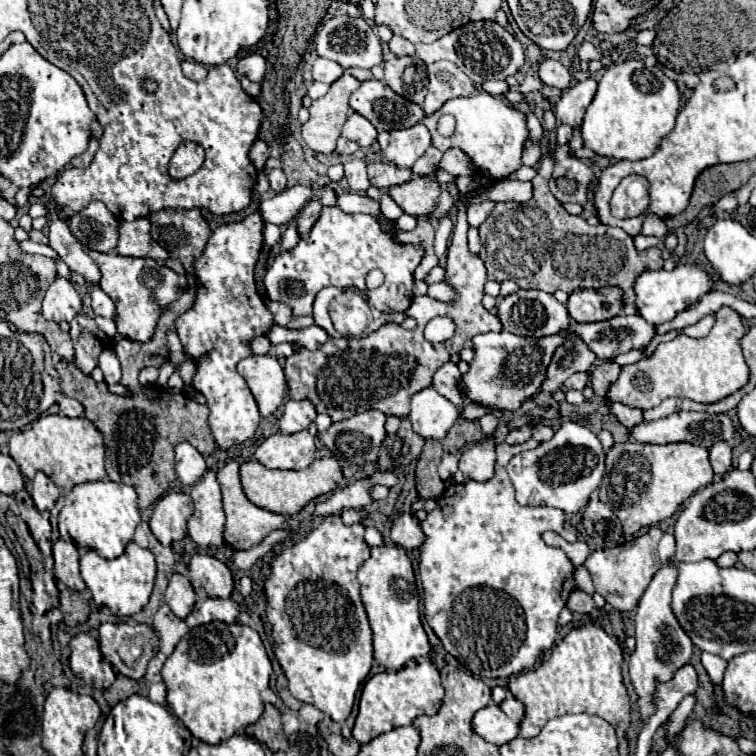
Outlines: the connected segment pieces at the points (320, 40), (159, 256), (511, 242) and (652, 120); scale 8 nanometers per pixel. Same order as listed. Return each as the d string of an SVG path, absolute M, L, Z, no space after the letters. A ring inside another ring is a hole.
M335 16L327 22L323 22L315 32L315 50L319 56L335 60L343 68L359 66L359 68L373 68L377 64L383 64L381 58L381 42L371 24L367 24L363 18L351 18L351 16Z
M137 218L133 222L119 222L119 244L117 252L121 256L139 256L139 258L153 258L153 260L165 260L169 254L163 250L149 234L149 220Z
M549 152L549 154L545 154L543 158L541 158L541 162L539 162L541 166L539 166L539 174L531 180L533 182L533 198L529 200L529 202L525 202L525 204L497 204L495 206L495 210L493 210L493 214L479 226L479 236L481 236L481 252L479 252L479 256L483 258L483 262L485 262L485 268L487 268L487 276L489 276L489 280L495 280L495 282L505 282L505 280L513 280L513 282L517 282L519 284L519 288L525 288L525 290L529 290L529 288L535 288L535 290L543 290L543 292L555 292L555 290L563 290L563 292L573 292L573 290L577 290L577 288L603 288L603 286L621 286L623 288L623 298L625 298L625 304L635 304L635 280L637 280L637 276L641 276L643 272L649 272L649 270L661 270L663 268L663 258L661 258L661 250L659 248L651 248L651 250L643 250L643 252L639 252L637 248L635 248L635 244L633 244L633 236L629 236L627 232L623 232L621 228L613 228L613 226L605 226L605 224L597 224L597 226L589 226L581 216L571 216L561 204L559 204L559 200L549 192L549 186L547 186L547 182L549 182L549 178L551 178L551 172L553 172L553 168L555 168L555 152Z
M627 60L611 66L601 76L599 90L585 112L581 124L583 146L615 160L649 158L659 150L661 140L673 132L679 108L681 96L677 84L659 66L647 68L643 60Z

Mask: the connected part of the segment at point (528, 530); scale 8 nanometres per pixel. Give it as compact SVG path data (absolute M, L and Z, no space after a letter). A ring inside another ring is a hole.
M531 438L523 444L515 444L515 446L509 446L509 444L499 444L497 446L497 464L495 464L495 476L489 480L489 482L475 482L475 480L469 480L465 484L453 484L449 486L443 496L437 500L437 508L433 512L427 514L427 520L421 522L421 528L427 536L425 544L421 546L421 560L419 560L419 574L421 574L421 582L423 582L423 592L425 592L425 620L429 622L429 626L433 628L433 632L437 634L437 638L441 640L443 648L455 656L475 678L501 678L501 676L515 676L515 674L521 674L523 670L529 670L533 668L541 656L551 650L551 646L555 644L555 638L557 638L557 620L559 620L559 612L565 608L567 604L567 598L571 594L571 590L575 590L575 580L573 580L573 574L575 574L575 566L573 562L567 558L567 554L561 550L561 548L551 548L547 546L543 540L541 540L541 534L545 530L553 530L557 534L561 534L567 542L575 542L577 536L575 532L567 526L567 516L565 512L557 510L557 508L531 508L531 506L521 506L517 504L515 500L515 488L513 488L513 482L509 480L509 474L507 474L507 462L515 456L515 454L521 454L525 450L533 450L537 448L539 444Z

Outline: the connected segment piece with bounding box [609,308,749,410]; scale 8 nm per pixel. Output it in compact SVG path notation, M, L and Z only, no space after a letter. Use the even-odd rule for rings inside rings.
M721 308L709 336L695 340L681 334L671 342L659 344L651 358L623 366L617 382L609 388L609 398L639 410L653 408L669 396L683 396L701 404L719 402L749 382L749 370L741 350L743 336L741 316L731 308Z

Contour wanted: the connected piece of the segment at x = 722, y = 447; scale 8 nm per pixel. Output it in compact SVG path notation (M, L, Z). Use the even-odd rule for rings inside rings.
M717 442L709 450L709 458L715 474L725 474L727 470L731 470L731 450L733 448L727 442Z

